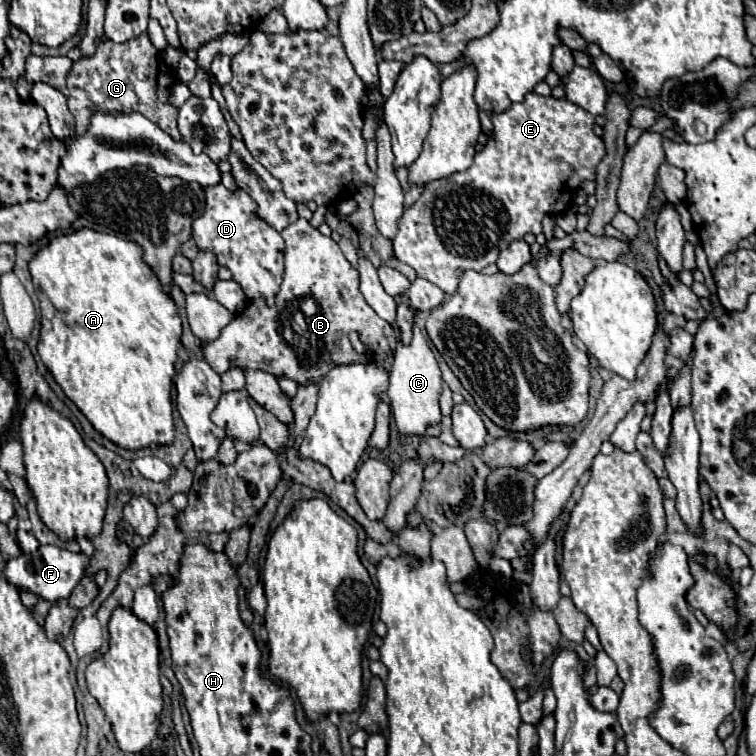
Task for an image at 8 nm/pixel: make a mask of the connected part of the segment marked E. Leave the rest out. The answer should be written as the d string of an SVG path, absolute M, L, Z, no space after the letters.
M530 92L530 94L524 98L524 102L512 104L512 106L510 106L508 110L504 110L504 112L494 112L494 114L490 114L490 120L492 120L492 124L494 124L494 130L492 130L492 134L490 134L490 138L488 138L488 144L482 148L482 152L478 152L478 154L474 156L474 164L472 164L464 174L452 174L452 176L448 176L448 178L440 178L440 180L428 182L426 188L424 188L424 192L422 192L422 196L420 196L412 206L404 208L402 218L398 218L398 234L394 236L394 256L396 256L400 262L412 266L420 278L430 280L432 284L436 284L438 288L442 288L446 294L454 294L454 292L456 292L458 282L460 282L460 278L462 278L462 274L464 274L466 270L478 270L478 272L480 272L480 270L486 268L488 264L494 264L494 262L498 260L498 254L500 254L510 242L524 238L528 232L540 234L540 232L542 232L542 218L544 218L546 214L556 216L556 214L564 212L564 210L570 206L570 200L574 198L574 192L576 192L576 188L580 186L580 182L584 182L584 180L594 180L594 170L596 170L598 162L604 158L604 154L606 154L602 138L596 136L594 130L592 130L592 126L594 126L594 116L588 114L586 110L574 106L574 104L568 102L568 100L556 100L556 98L552 98L552 96L546 98L546 96L538 96L538 94Z

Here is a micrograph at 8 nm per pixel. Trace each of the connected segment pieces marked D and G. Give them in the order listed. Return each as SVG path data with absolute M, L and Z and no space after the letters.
M222 184L206 188L206 210L204 210L204 214L198 220L194 220L192 238L196 240L200 250L212 250L218 256L218 264L226 264L230 268L232 278L242 286L242 290L244 290L248 300L264 298L266 302L270 302L270 306L274 304L274 296L278 294L280 284L282 284L284 240L266 220L258 218L256 204L252 202L252 198L246 192L242 192L242 190L230 192Z
M140 34L122 44L104 38L92 56L80 56L72 64L66 78L68 108L76 118L76 136L86 134L94 110L134 110L150 118L156 126L162 126L172 138L182 140L178 132L178 108L170 104L172 82L172 72L160 62L160 50L150 42L148 34Z

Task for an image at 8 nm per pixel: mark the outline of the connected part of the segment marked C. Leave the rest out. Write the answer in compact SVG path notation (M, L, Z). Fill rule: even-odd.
M418 324L414 326L414 338L408 346L398 344L394 364L390 370L390 386L388 386L388 396L390 396L390 408L396 418L396 426L404 434L418 434L422 436L426 426L432 422L440 422L440 408L438 408L438 398L442 392L442 376L438 362L422 336Z

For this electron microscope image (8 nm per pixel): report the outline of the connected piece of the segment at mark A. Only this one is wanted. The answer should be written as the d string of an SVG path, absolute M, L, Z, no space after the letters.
M78 228L72 234L60 234L54 236L48 246L40 248L32 262L30 262L30 274L32 282L36 288L36 296L40 300L40 342L38 342L38 354L42 362L50 368L52 376L56 382L62 386L64 394L82 410L82 414L92 422L92 426L112 440L114 444L126 448L126 450L138 450L144 446L154 446L154 444L170 444L174 440L174 424L172 424L172 378L176 374L174 362L178 358L178 348L180 348L180 336L182 336L182 322L180 314L176 308L176 302L172 300L170 294L164 292L162 284L158 282L158 276L146 262L142 260L142 246L138 246L132 240L120 238L116 234L108 232L96 232L92 228Z

